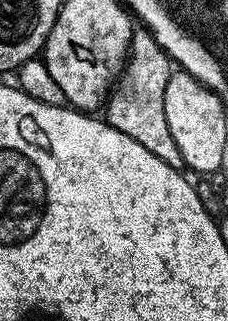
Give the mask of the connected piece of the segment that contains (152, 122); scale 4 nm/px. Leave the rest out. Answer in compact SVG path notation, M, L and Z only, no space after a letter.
M142 26L137 27L130 39L130 53L127 57L127 63L123 67L119 80L107 101L104 118L110 126L131 136L137 143L143 144L144 148L152 152L153 155L159 156L170 167L182 170L184 168L183 156L181 156L180 150L176 147L172 132L168 129L168 120L164 113L164 91L171 73L172 60L163 47L159 45L158 39L154 37L149 29Z

